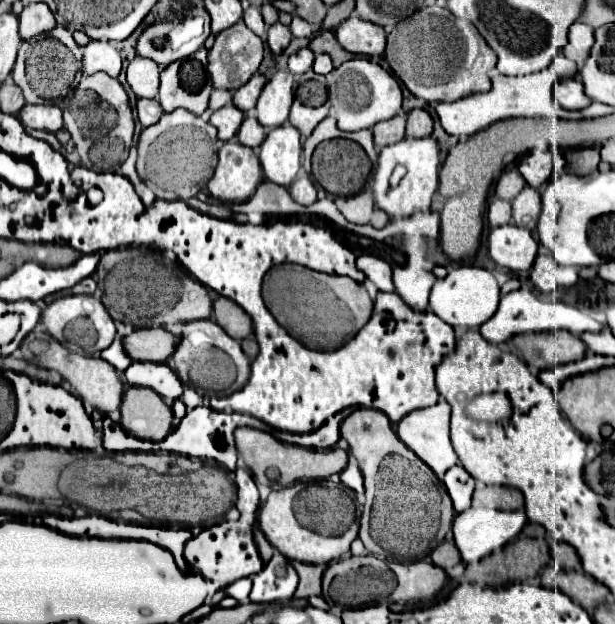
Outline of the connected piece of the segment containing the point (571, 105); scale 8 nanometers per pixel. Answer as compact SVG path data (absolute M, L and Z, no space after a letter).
M563 79L555 87L555 101L563 109L585 109L591 105L591 99L587 99L583 91L583 83L579 79Z

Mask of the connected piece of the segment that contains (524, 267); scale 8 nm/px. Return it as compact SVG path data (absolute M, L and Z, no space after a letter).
M517 225L495 227L489 235L491 259L509 271L529 271L537 255L533 233Z

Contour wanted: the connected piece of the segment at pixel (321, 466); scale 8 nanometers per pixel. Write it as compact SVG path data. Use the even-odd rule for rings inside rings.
M239 429L237 431L237 451L243 453L243 461L247 467L253 467L251 471L255 473L263 473L269 477L269 481L277 481L279 485L291 485L295 481L309 481L309 479L325 479L333 473L339 473L345 469L347 465L347 451L343 449L327 449L327 451L315 451L315 449L307 449L307 447L299 447L299 445L287 445L277 441L273 435L257 431L257 429ZM243 431L247 431L247 435L243 435ZM275 471L275 473L271 473Z

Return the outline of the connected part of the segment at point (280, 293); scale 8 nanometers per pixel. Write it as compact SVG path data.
M277 265L263 281L263 299L271 315L291 335L355 335L371 317L373 301L363 283L351 277L335 277L303 265Z

